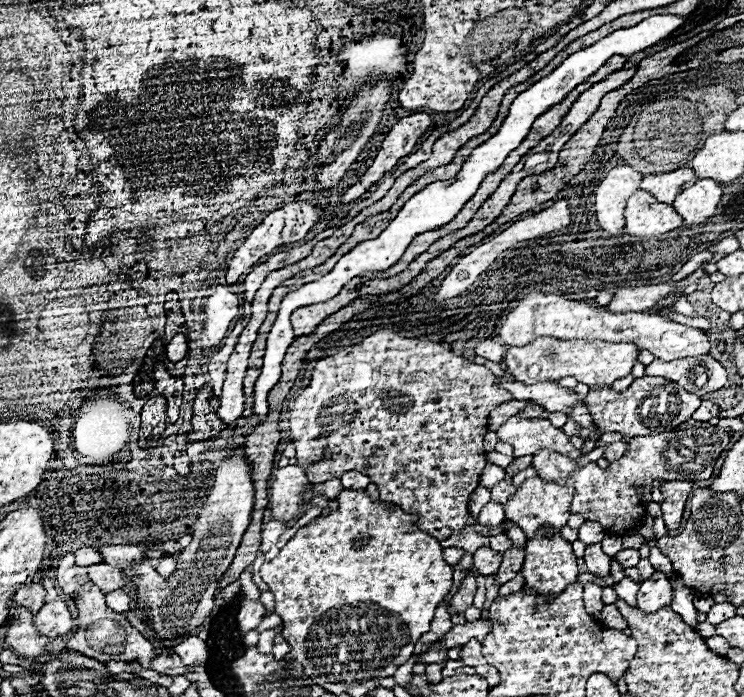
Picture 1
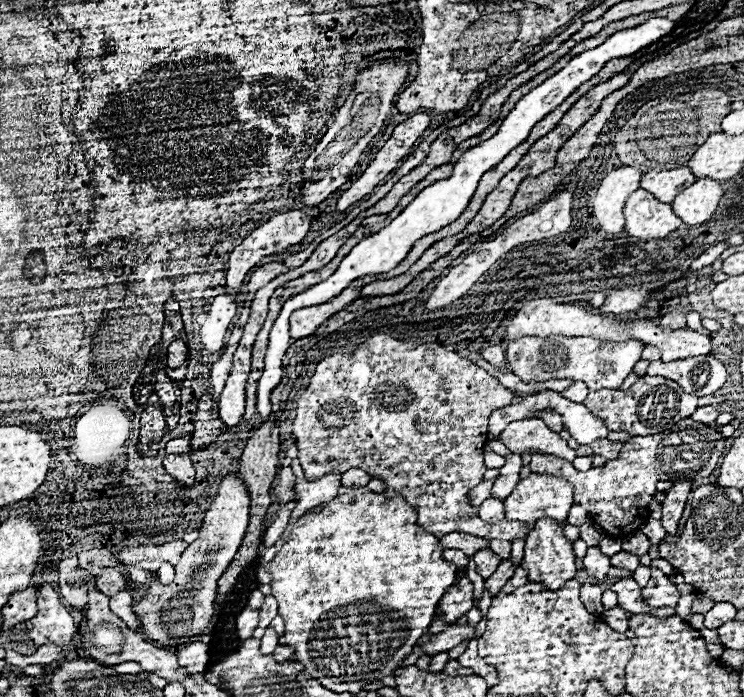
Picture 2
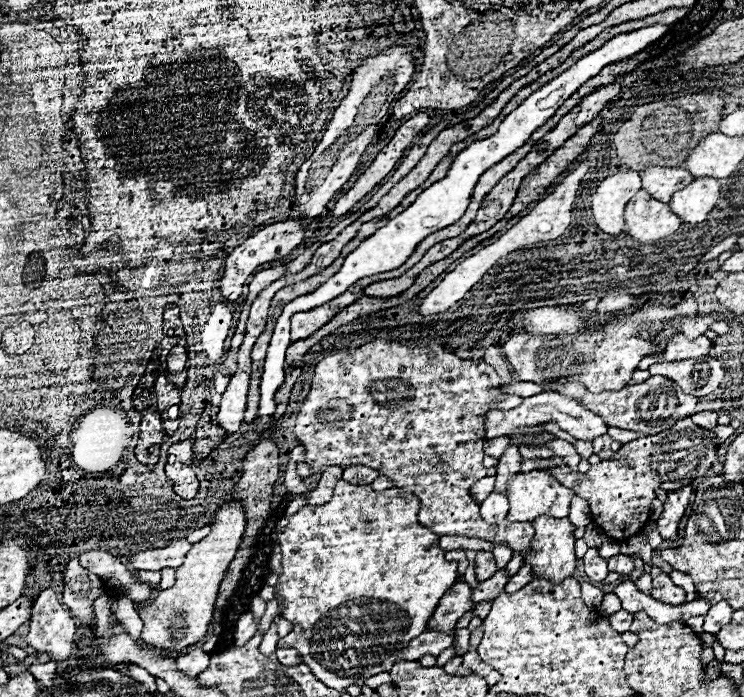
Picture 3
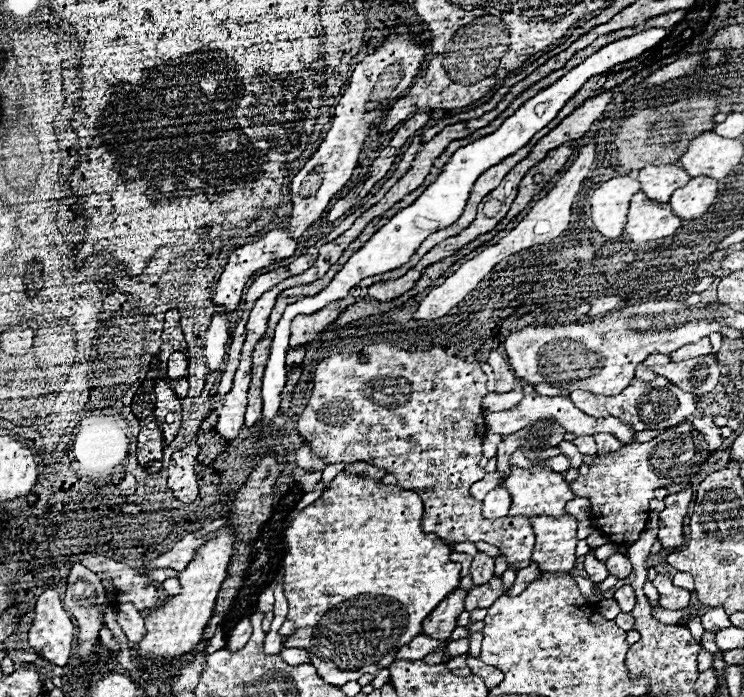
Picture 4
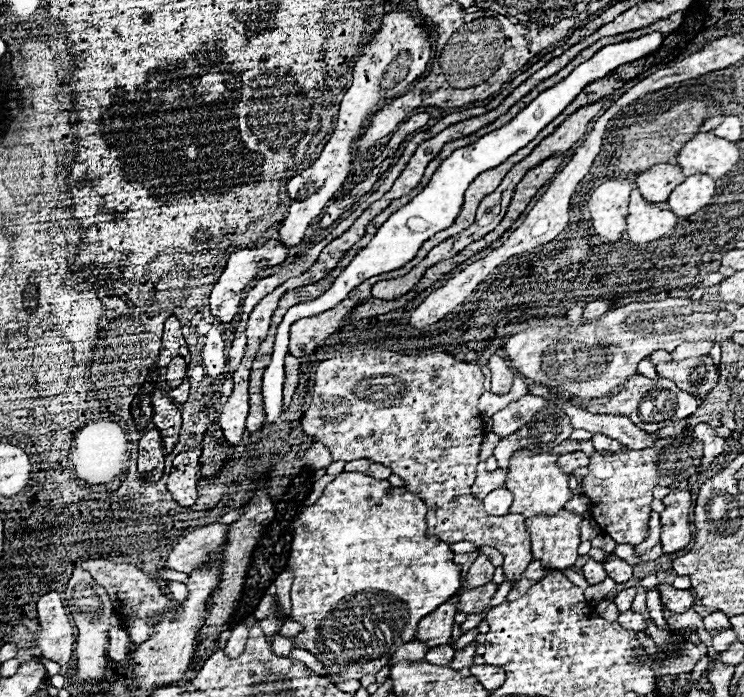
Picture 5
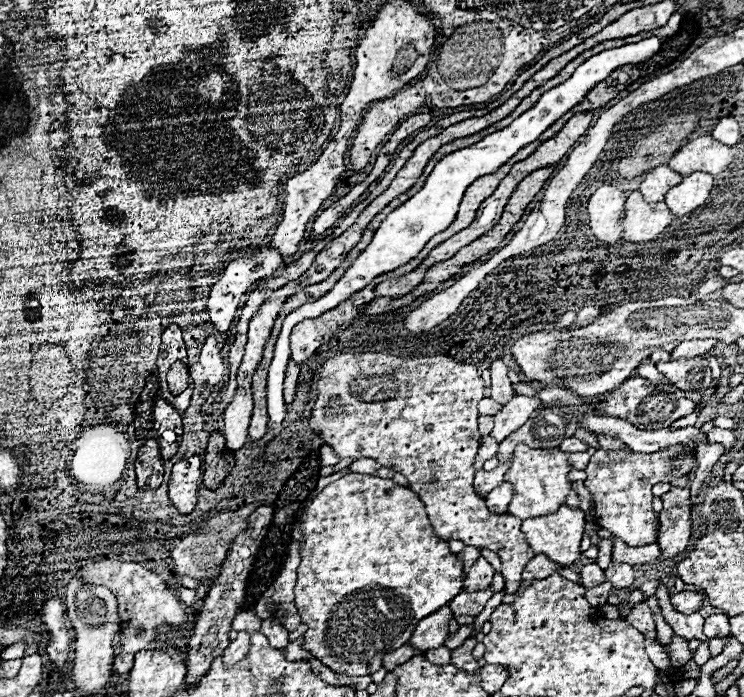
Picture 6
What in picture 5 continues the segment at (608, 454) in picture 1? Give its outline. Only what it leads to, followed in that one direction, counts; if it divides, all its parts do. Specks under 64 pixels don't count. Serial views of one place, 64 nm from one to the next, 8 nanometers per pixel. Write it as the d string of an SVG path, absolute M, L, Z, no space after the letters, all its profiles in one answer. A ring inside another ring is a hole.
M594 434L592 442L594 442L596 450L604 450L604 452L618 452L624 448L622 444L618 444L618 440L612 440L612 438L602 436L602 434Z

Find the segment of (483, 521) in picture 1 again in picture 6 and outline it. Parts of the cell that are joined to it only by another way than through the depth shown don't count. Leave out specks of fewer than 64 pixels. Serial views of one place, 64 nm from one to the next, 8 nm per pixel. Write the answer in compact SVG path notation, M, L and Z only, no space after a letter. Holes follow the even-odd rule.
M504 482L504 484L500 484L498 488L494 488L494 490L486 496L486 506L488 506L488 510L494 512L494 514L506 514L512 496L514 496L512 486Z

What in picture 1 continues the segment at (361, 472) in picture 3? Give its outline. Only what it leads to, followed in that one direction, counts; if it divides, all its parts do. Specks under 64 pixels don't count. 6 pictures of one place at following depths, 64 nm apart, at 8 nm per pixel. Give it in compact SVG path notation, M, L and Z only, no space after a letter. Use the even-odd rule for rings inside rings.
M346 472L340 480L342 480L342 490L364 490L370 484L370 478L360 472Z

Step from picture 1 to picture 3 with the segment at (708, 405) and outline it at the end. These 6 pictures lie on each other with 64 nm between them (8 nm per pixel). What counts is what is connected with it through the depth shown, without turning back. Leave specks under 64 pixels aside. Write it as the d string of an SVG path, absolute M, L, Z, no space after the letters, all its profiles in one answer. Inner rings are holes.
M704 410L704 412L698 412L698 414L690 416L690 418L692 418L692 422L694 422L694 424L698 424L698 426L714 430L714 426L716 426L716 418L718 418L718 412L710 412L710 410Z

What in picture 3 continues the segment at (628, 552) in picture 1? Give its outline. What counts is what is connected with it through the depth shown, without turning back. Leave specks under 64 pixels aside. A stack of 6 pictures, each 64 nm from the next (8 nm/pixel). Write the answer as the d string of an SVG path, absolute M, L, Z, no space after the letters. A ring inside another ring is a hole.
M616 554L608 560L608 568L614 572L620 572L622 576L628 576L634 570L634 558L626 554Z

